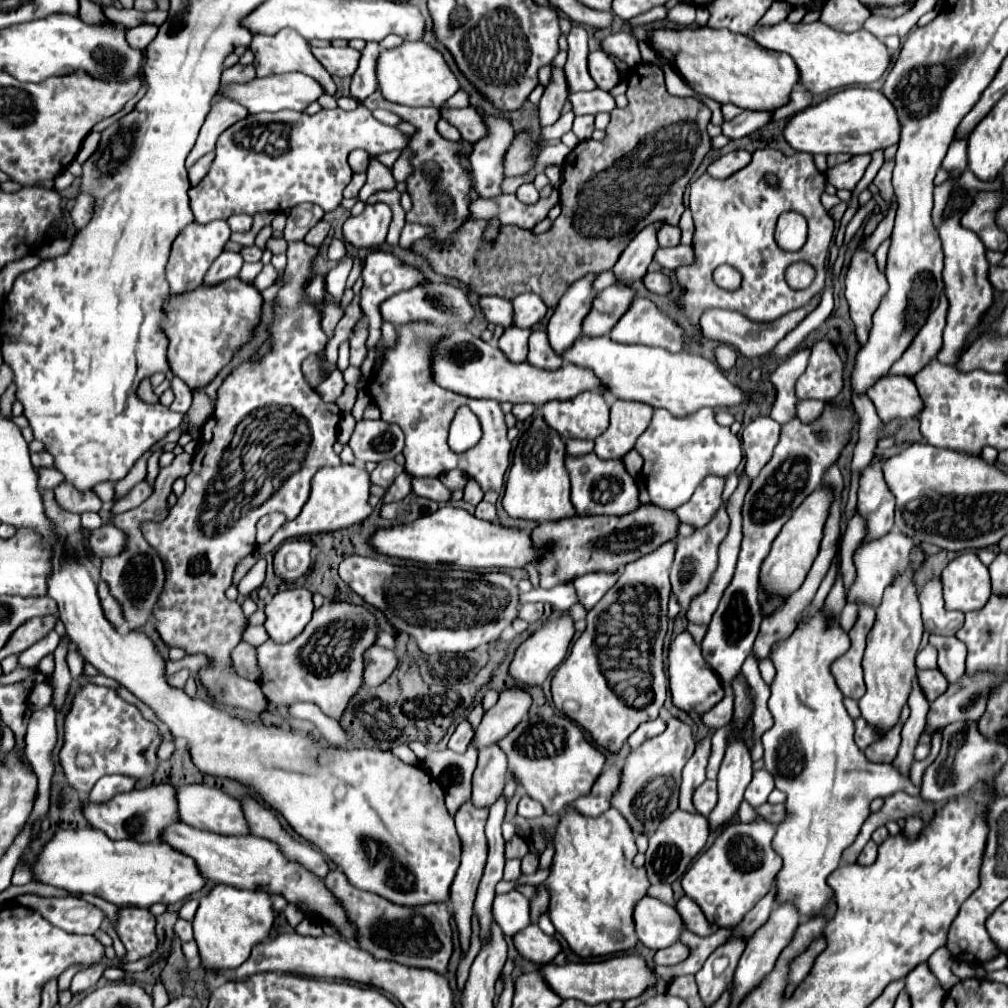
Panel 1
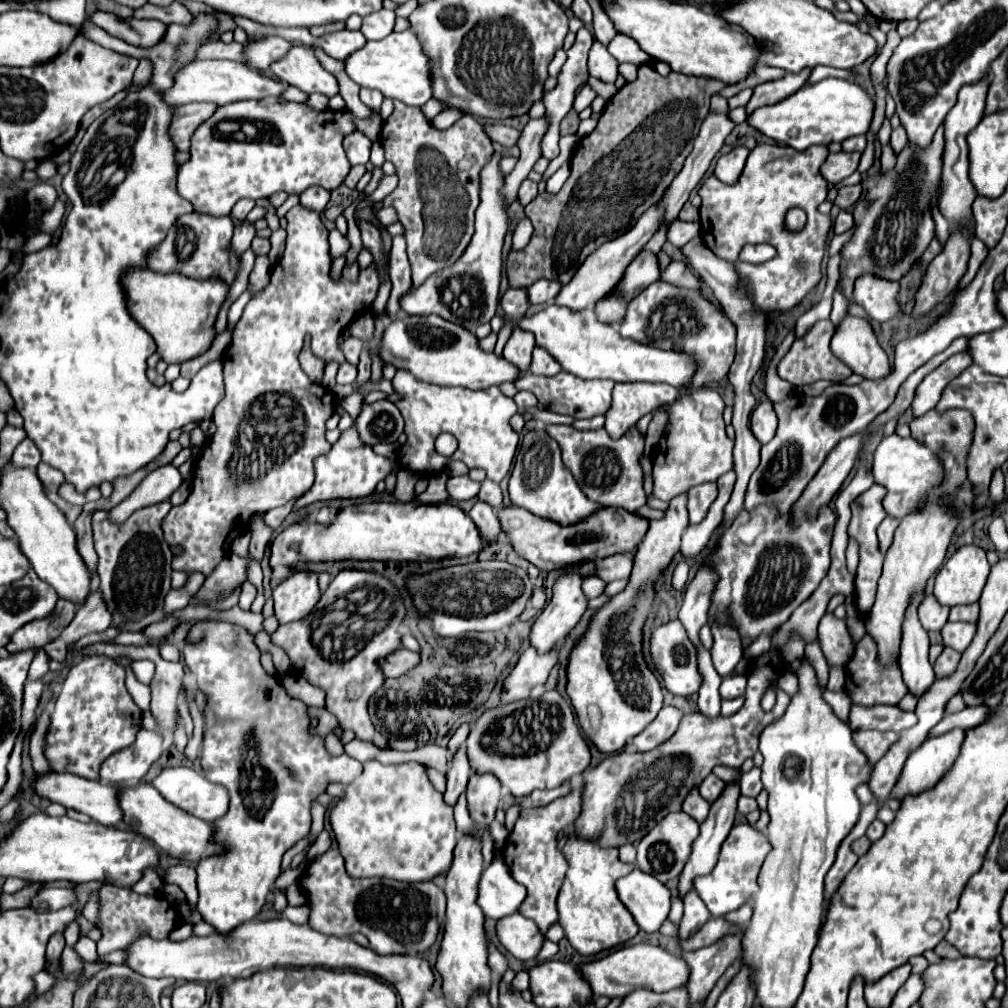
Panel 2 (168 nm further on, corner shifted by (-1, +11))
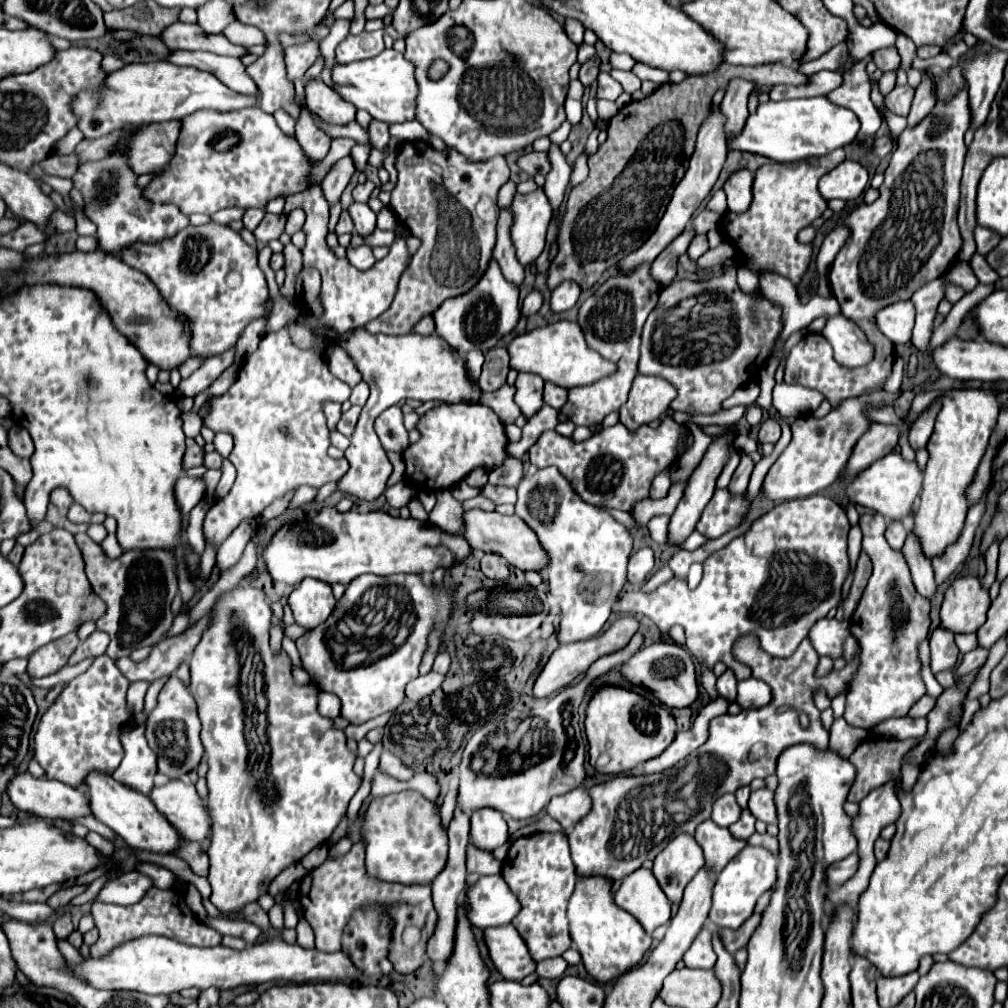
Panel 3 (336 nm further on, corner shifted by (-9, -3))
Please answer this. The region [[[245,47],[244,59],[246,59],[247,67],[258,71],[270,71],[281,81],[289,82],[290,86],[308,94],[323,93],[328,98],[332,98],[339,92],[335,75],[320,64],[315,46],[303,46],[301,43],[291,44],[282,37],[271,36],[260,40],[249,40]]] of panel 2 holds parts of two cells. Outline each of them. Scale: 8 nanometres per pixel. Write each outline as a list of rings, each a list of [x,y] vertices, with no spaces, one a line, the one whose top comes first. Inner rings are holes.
[[[277,36],[249,40],[244,49],[245,65],[254,70],[269,71],[273,61],[283,57],[290,46],[291,43]]]
[[[291,44],[283,57],[273,61],[269,71],[308,94],[323,93],[332,98],[339,92],[335,75],[320,64],[315,46]]]

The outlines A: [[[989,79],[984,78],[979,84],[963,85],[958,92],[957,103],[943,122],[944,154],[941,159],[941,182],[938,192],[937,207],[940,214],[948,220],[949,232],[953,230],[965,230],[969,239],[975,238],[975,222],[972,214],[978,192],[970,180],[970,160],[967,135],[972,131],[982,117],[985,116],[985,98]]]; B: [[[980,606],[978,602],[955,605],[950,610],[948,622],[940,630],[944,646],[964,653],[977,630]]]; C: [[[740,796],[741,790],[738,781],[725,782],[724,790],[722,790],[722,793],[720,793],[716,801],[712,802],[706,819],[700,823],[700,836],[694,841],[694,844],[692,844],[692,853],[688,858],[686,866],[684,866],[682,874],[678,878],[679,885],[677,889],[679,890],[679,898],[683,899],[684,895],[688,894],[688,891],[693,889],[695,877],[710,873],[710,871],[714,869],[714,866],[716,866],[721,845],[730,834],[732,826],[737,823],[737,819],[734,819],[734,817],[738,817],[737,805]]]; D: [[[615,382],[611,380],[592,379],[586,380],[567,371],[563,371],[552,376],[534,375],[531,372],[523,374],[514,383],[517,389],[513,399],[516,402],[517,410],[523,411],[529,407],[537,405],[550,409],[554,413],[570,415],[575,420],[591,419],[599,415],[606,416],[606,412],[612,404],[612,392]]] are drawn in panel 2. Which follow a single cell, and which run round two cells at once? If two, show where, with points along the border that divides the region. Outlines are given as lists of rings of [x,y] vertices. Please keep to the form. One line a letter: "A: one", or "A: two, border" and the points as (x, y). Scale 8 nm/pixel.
A: one
B: two, border (948, 622), (963, 621), (976, 624)
C: one
D: two, border (517, 392), (519, 390), (528, 390), (539, 404)

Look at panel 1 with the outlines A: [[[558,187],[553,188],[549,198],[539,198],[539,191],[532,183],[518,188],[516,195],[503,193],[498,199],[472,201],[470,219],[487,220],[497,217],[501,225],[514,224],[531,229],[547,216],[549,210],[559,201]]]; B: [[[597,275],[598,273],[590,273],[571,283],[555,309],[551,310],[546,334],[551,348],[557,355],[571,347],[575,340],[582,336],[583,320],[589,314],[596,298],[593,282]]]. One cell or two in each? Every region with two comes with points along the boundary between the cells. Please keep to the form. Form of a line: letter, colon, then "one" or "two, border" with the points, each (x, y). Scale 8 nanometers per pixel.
A: two, border (515, 196), (525, 204), (530, 204), (540, 199)
B: one

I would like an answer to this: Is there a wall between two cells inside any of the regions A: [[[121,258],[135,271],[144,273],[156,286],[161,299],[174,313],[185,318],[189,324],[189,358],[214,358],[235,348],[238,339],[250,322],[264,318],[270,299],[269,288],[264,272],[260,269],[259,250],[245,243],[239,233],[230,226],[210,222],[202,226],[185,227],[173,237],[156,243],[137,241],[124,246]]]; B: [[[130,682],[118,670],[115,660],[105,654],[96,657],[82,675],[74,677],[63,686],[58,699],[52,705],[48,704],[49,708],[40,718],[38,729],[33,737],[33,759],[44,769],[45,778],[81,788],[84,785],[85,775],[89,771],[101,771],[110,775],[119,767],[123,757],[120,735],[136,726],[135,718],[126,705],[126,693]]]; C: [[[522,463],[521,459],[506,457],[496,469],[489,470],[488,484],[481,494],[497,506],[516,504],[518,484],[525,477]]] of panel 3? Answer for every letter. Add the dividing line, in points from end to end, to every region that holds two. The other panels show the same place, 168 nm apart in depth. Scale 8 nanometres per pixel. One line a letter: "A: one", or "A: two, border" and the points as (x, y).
A: one
B: one
C: two, border (488, 484), (507, 485), (516, 488)

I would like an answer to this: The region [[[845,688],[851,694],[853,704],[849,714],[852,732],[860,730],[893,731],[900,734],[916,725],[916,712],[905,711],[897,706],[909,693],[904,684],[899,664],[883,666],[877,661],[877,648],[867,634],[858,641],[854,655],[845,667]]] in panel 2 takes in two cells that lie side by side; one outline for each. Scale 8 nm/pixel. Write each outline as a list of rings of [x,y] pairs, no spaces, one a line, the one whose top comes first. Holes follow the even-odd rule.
[[[867,634],[858,641],[854,655],[845,667],[845,688],[851,694],[853,704],[874,706],[878,704],[897,705],[909,693],[904,684],[899,664],[883,666],[877,661],[877,648]]]
[[[852,704],[849,725],[852,732],[860,730],[893,731],[900,734],[916,725],[916,712],[905,711],[897,705],[865,706]]]

